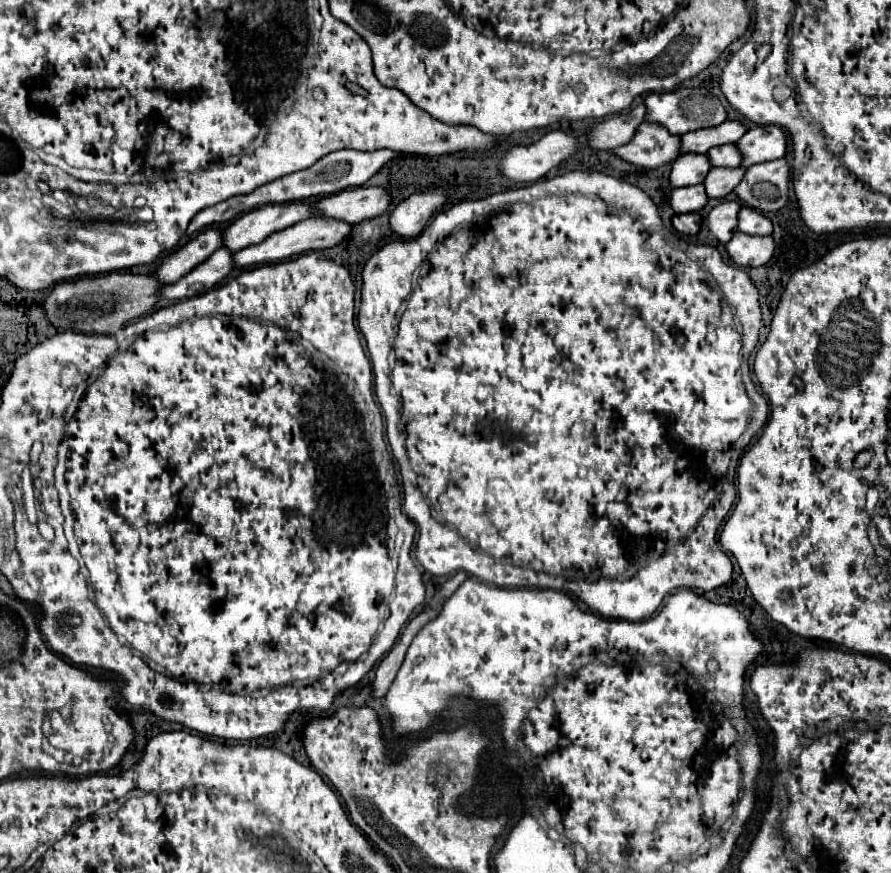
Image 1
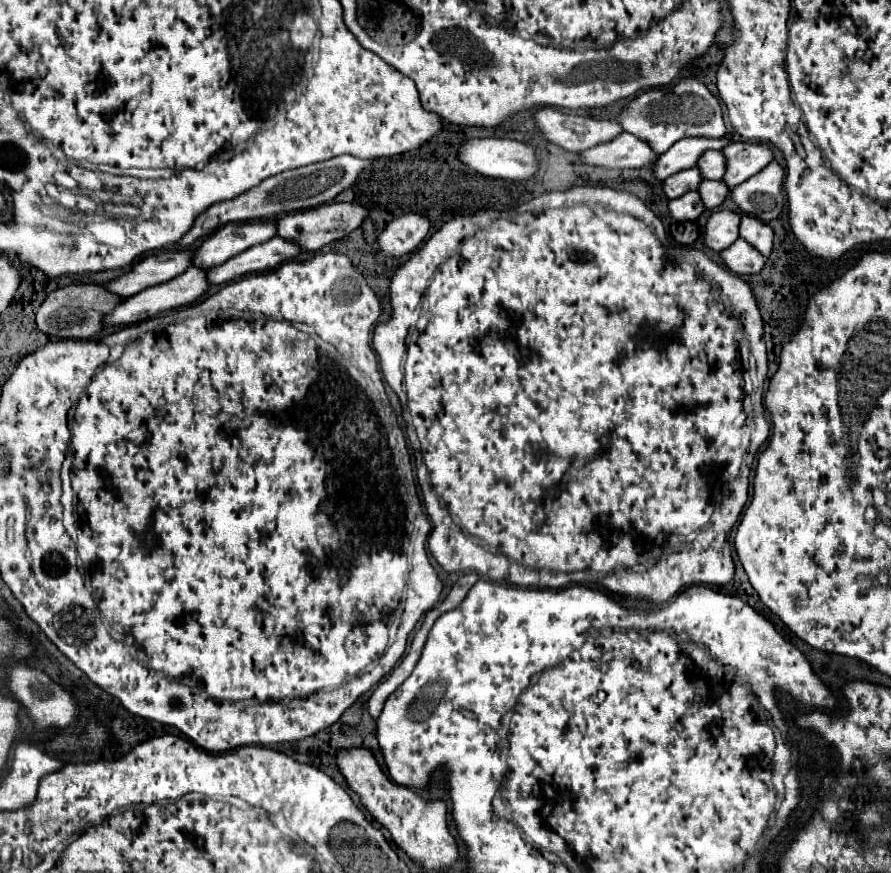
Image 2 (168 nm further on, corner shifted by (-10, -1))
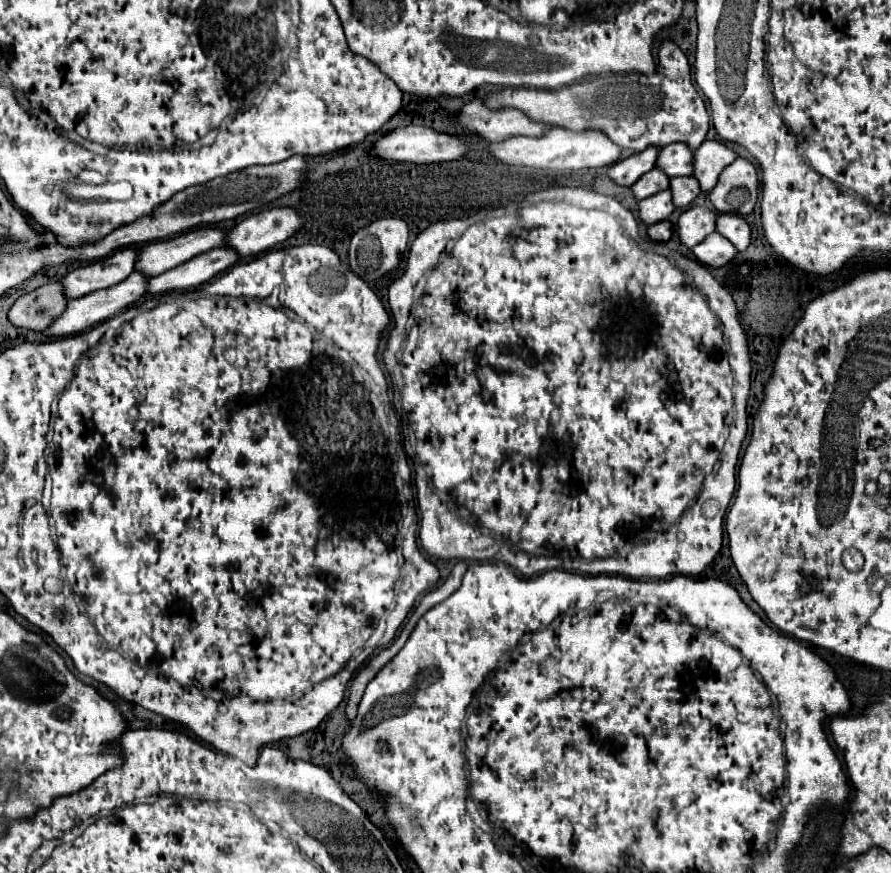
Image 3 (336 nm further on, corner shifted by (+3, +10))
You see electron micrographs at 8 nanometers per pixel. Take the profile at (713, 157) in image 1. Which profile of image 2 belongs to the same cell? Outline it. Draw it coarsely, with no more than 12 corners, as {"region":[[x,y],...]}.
{"region":[[722,150],[704,152],[696,166],[702,178],[720,180],[726,172]]}

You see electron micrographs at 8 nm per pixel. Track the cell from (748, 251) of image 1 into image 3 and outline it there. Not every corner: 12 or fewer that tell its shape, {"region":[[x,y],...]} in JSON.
{"region":[[719,233],[691,249],[695,261],[723,267],[737,249]]}

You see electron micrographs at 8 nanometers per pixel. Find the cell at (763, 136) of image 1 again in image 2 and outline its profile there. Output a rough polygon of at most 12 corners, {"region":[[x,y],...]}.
{"region":[[756,142],[726,146],[724,182],[734,188],[774,160]]}

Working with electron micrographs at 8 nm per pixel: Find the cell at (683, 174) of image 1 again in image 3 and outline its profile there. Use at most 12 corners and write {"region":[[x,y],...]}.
{"region":[[651,169],[633,185],[637,201],[669,187],[669,177]]}

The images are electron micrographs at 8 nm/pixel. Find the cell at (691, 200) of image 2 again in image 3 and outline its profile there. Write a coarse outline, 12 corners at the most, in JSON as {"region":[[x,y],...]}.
{"region":[[671,191],[639,201],[639,219],[655,225],[673,213]]}

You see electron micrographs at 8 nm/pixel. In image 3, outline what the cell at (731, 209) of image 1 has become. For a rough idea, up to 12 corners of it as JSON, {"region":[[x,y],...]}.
{"region":[[689,207],[677,221],[685,247],[699,245],[715,231],[717,215]]}

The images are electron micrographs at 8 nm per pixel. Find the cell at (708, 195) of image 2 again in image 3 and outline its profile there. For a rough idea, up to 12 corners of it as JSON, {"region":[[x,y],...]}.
{"region":[[673,177],[675,207],[689,207],[701,193],[695,177]]}

